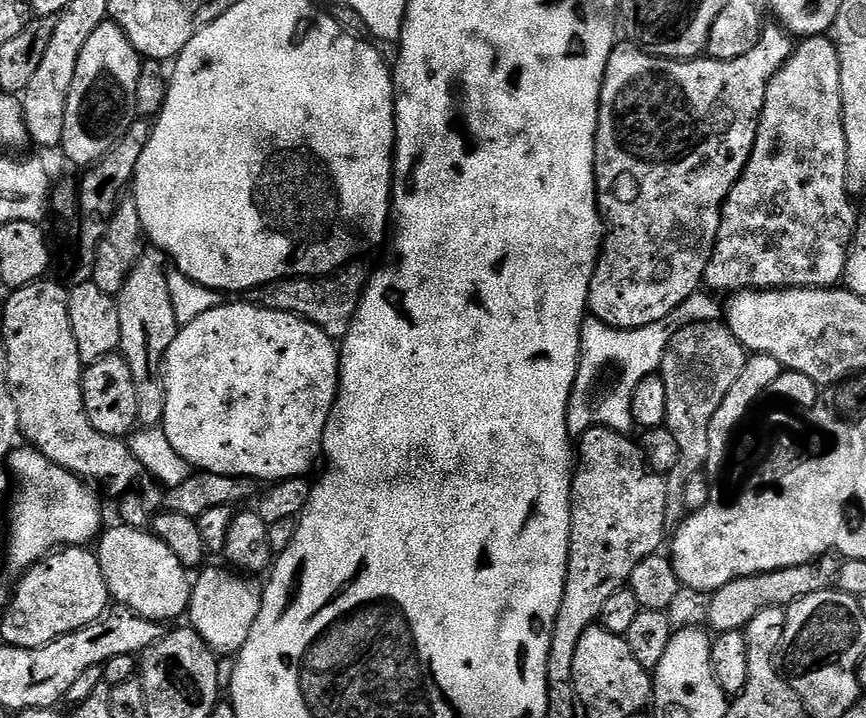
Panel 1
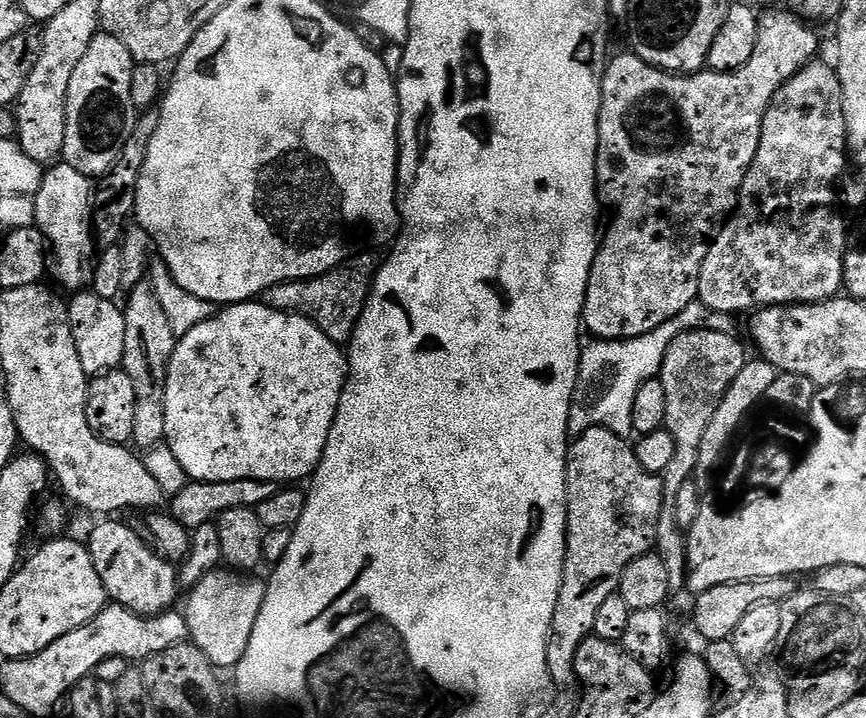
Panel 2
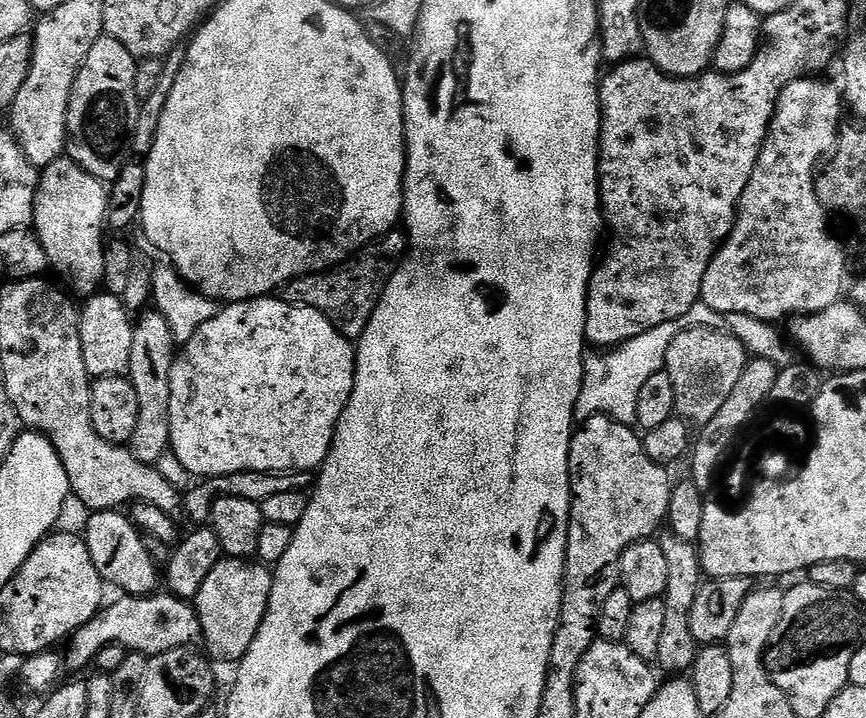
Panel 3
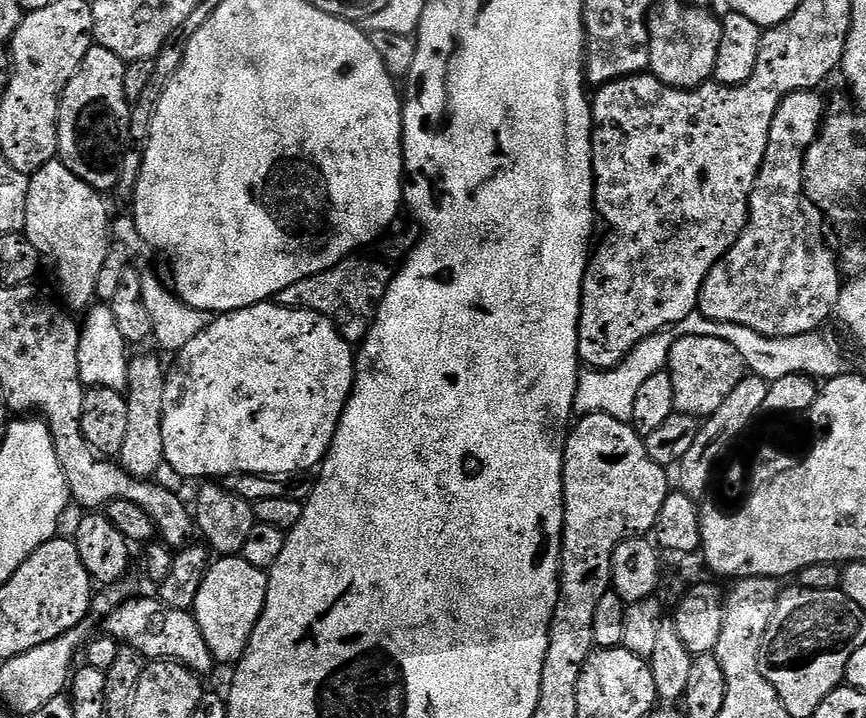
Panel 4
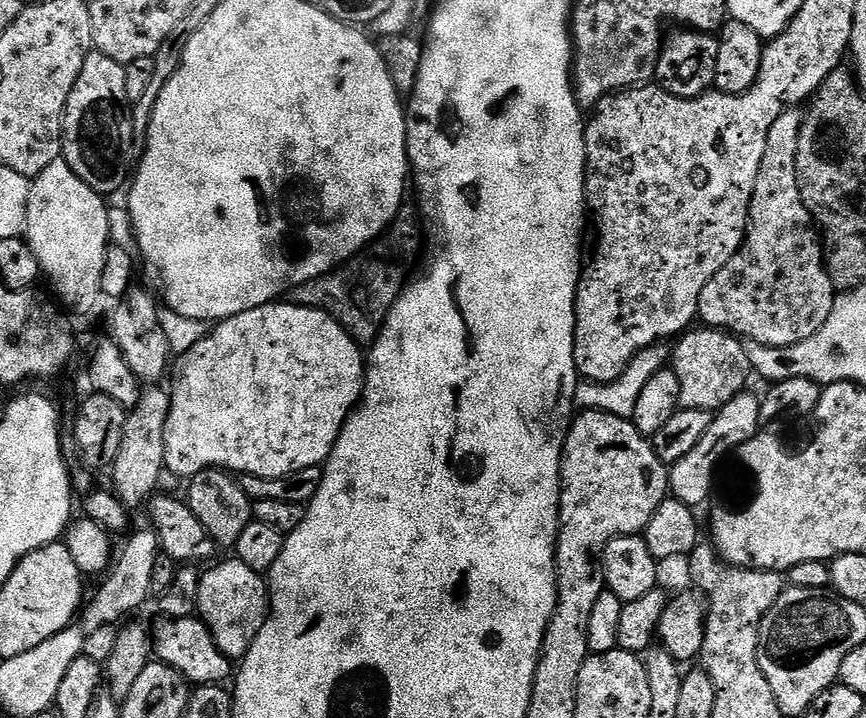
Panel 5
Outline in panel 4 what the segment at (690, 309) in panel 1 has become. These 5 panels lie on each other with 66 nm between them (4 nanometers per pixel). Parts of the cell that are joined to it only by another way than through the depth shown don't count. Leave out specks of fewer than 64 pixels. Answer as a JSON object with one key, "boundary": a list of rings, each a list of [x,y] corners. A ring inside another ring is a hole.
{"boundary":[[[697,310],[672,328],[663,328],[661,332],[655,332],[650,338],[638,342],[638,346],[634,346],[631,354],[618,366],[588,368],[581,371],[580,381],[576,387],[574,409],[580,416],[589,416],[597,412],[610,414],[610,418],[631,421],[638,390],[642,390],[642,385],[651,376],[665,371],[668,352],[674,350],[674,342],[687,336],[722,338],[722,342],[730,342],[730,346],[734,346],[734,350],[738,350],[738,354],[743,358],[747,371],[769,382],[792,374],[808,375],[813,378],[841,375],[845,368],[839,346],[830,337],[820,335],[824,334],[815,331],[801,336],[767,336],[758,334],[758,330],[750,330],[750,326],[738,326],[738,322],[718,322],[714,318],[706,318]]]}

